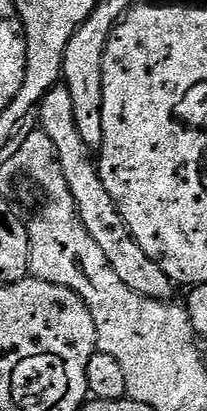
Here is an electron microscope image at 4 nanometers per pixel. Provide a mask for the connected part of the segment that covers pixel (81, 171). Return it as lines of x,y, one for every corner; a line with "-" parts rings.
56,85
46,94
42,102
36,108
36,116
40,122
40,129
54,143
58,154
58,164
61,165
65,180
68,181
72,197
78,206
80,219
84,221
84,227
88,233
92,233
92,241
100,245
104,257
108,257
108,265
116,269
116,277
128,285
136,293
140,293
149,299
155,299
161,303
171,302
175,298
176,284
170,280
168,273
140,249
140,241
132,237
120,209
116,209
116,201
104,189
104,181
100,181
98,172
98,159
95,152
84,143
84,137
80,137
80,128
76,125
76,112
72,109
72,96
65,85

